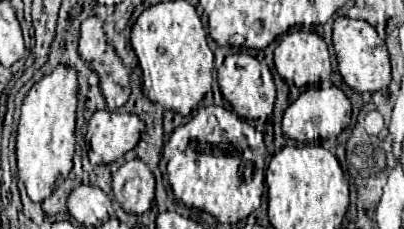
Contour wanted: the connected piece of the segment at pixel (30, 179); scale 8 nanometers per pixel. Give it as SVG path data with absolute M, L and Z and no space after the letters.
M59 63L49 75L41 77L25 95L17 129L17 167L19 179L27 187L31 201L43 201L65 179L73 167L75 151L75 111L77 111L77 69Z

